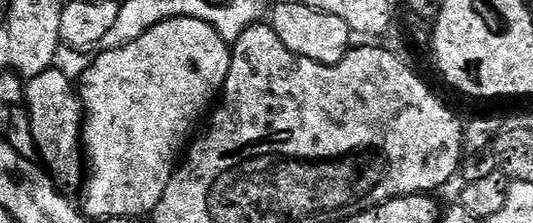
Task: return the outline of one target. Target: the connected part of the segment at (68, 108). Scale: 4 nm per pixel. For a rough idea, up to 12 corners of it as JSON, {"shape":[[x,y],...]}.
{"shape":[[63,70],[24,89],[46,174],[69,197],[86,178],[84,105]]}

